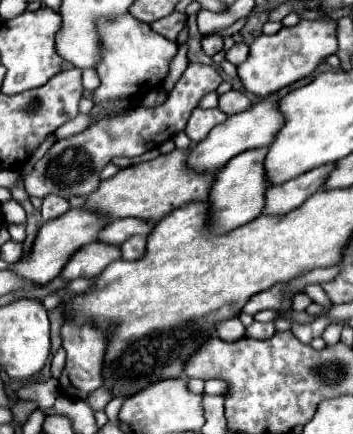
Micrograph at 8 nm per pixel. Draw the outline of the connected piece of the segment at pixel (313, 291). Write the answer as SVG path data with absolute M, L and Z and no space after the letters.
M319 284L307 285L302 291L305 292L305 294L307 294L314 303L323 306L331 304L327 294Z

